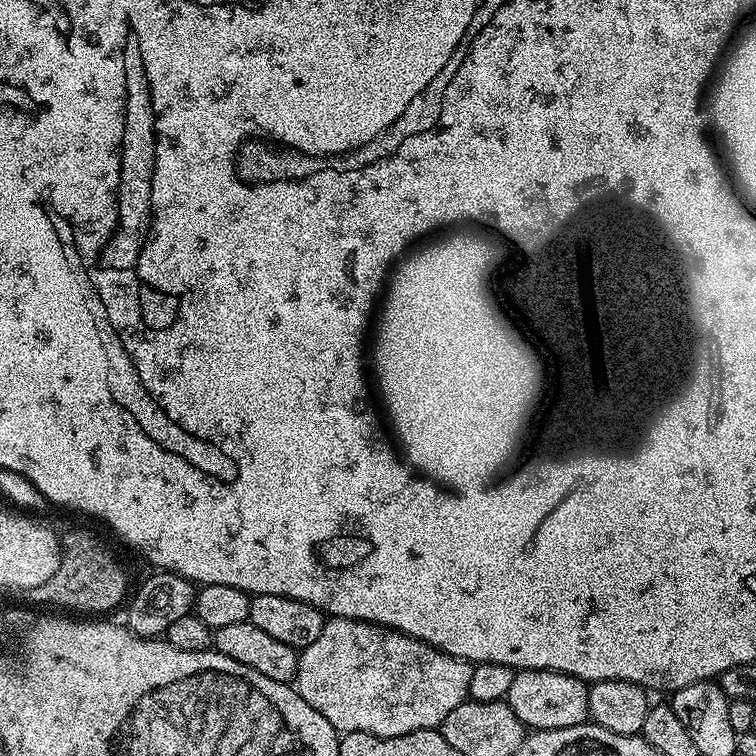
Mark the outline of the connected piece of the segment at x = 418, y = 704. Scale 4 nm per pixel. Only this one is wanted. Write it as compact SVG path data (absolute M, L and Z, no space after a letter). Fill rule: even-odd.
M334 616L325 619L322 634L318 634L318 639L315 642L310 642L310 646L306 646L299 653L296 662L294 687L296 693L314 710L318 710L318 714L322 714L322 718L326 718L326 722L330 722L330 726L334 726L337 732L341 734L346 732L369 732L375 736L401 736L402 734L410 734L414 730L439 729L440 723L446 718L446 714L450 714L450 710L454 710L454 706L458 706L469 699L468 687L470 686L472 670L473 665L469 664L468 661L446 654L418 638L396 631L395 628L386 628L382 624L371 624L365 620L351 620L350 618Z

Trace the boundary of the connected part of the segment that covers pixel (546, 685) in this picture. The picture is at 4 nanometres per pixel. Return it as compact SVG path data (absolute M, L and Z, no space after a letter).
M550 670L517 671L514 682L506 697L506 702L518 714L525 729L565 728L578 726L589 719L588 689L585 681L570 674L551 672Z

